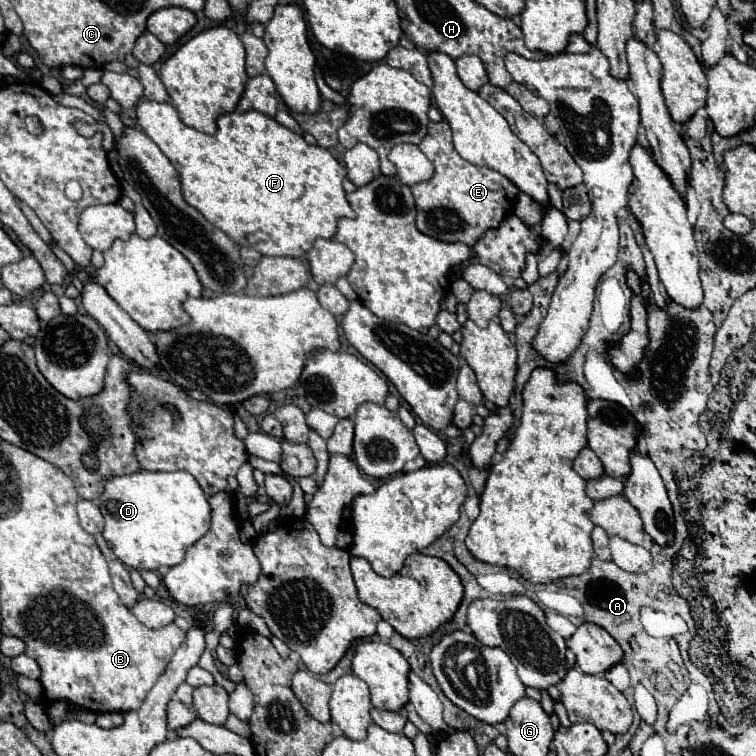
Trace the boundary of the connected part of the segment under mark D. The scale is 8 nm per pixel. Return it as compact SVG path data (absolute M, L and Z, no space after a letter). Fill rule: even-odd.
M136 471L124 477L112 477L106 481L104 493L100 495L100 509L106 521L102 531L104 539L124 565L138 571L156 571L160 567L178 565L184 559L184 551L210 529L210 505L206 501L206 495L200 489L198 481L186 471Z

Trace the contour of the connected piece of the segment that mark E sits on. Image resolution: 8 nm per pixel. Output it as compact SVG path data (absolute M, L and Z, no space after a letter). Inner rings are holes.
M446 121L430 123L428 135L418 147L434 163L434 177L412 187L418 211L416 227L420 233L438 241L464 243L472 247L486 229L498 227L502 217L512 211L512 201L516 201L518 195L514 183L494 169L476 167L462 159L452 145L450 125Z

